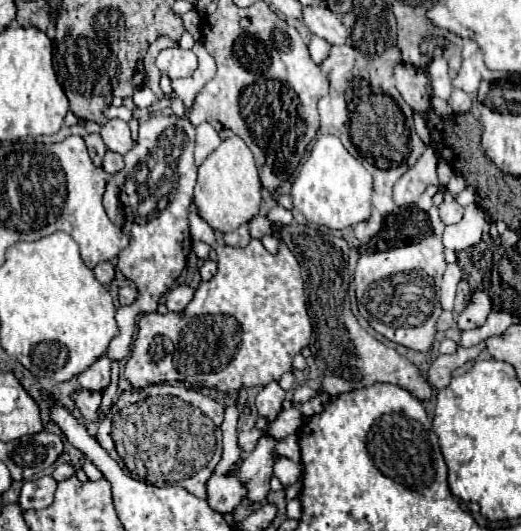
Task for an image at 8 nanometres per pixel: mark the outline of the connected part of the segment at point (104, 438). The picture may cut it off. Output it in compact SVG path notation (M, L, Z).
M109 411L109 415L101 421L101 425L99 425L99 431L97 431L97 435L95 435L95 439L99 441L99 445L121 465L121 467L125 467L125 463L123 463L123 459L119 457L119 453L117 453L117 449L115 449L115 441L113 441L113 411Z

